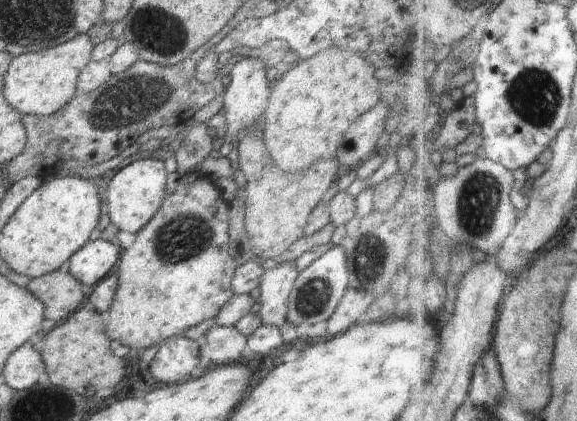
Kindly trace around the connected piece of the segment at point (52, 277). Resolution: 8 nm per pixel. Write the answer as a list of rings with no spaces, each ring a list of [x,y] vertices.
[[[57,270],[31,278],[26,288],[44,303],[44,319],[53,319],[59,324],[81,305],[85,297],[81,285],[69,272]]]

